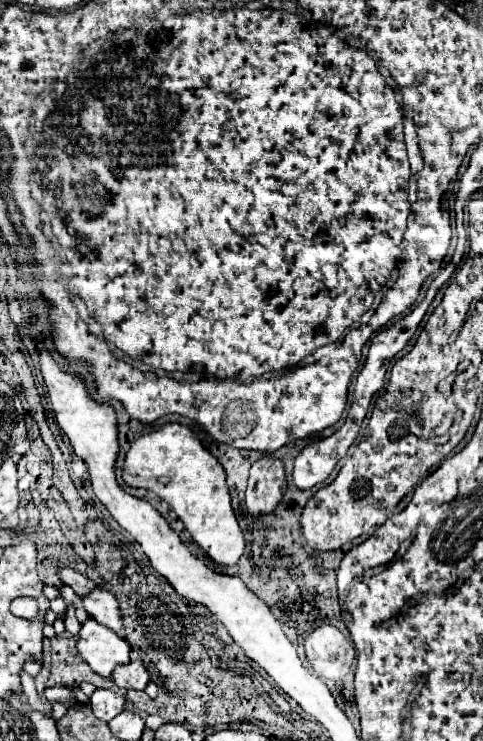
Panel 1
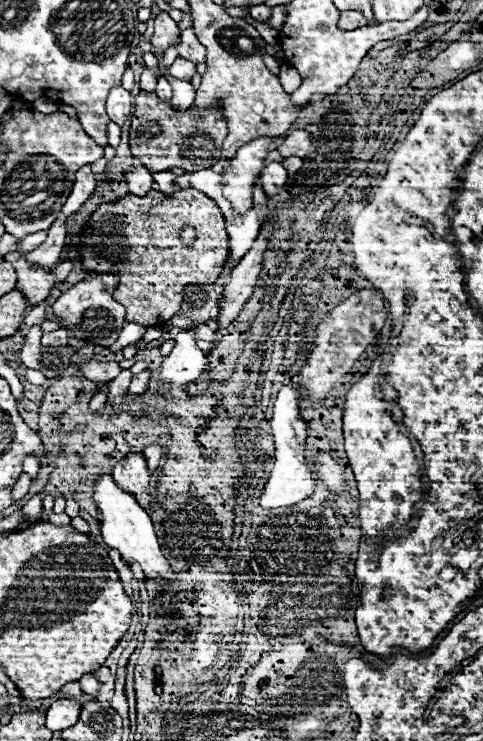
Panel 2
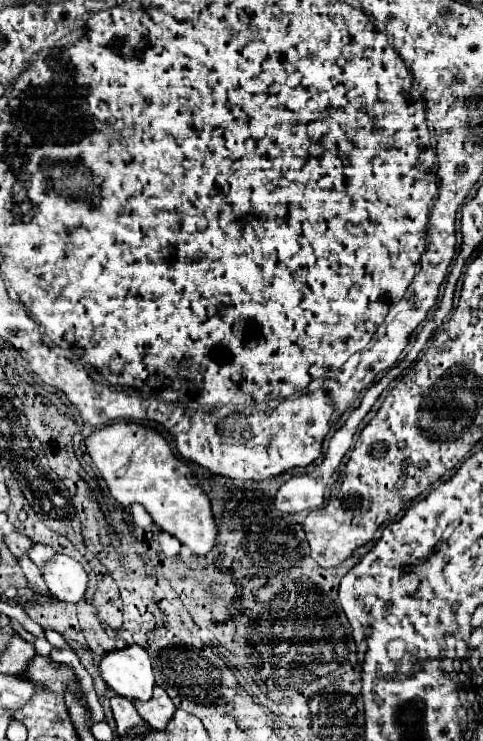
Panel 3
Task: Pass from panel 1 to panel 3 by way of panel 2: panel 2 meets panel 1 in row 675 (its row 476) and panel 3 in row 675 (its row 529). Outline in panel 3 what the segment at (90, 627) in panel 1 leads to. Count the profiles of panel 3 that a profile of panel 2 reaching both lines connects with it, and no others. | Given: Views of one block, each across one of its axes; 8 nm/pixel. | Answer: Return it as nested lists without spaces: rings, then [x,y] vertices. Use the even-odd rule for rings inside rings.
[[[138,644],[122,650],[110,650],[100,662],[104,682],[124,698],[150,700],[154,688],[154,672],[150,656]]]

